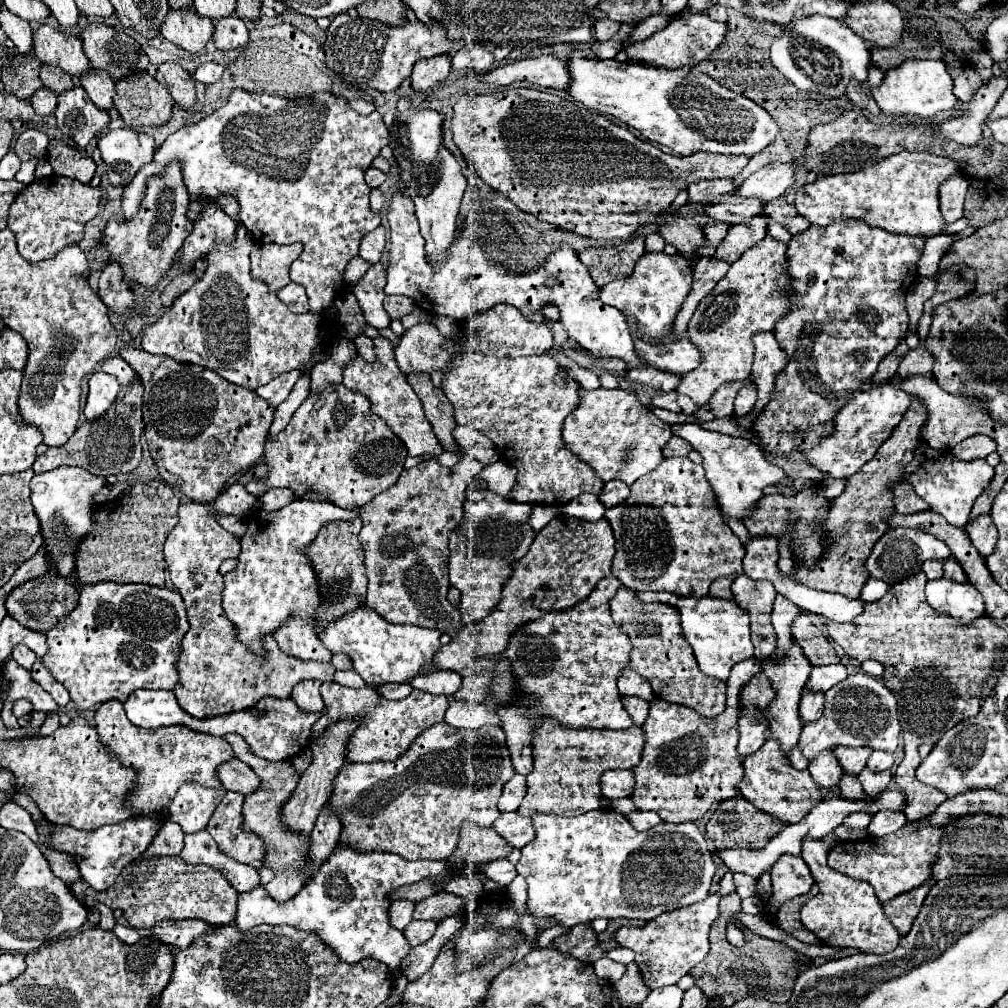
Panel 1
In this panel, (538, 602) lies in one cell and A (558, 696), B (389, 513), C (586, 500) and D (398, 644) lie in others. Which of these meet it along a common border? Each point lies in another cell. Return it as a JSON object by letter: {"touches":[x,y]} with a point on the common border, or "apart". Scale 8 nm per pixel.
{"A":{"touches":[552,610]},"B":{"touches":[459,633]},"C":{"touches":[580,519]},"D":{"touches":[433,657]}}

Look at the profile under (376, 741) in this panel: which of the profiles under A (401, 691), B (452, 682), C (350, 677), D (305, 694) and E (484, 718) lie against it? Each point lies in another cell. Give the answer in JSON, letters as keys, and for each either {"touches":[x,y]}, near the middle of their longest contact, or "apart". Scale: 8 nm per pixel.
{"A":{"touches":[390,699]},"B":{"touches":[431,693]},"C":{"touches":[348,686]},"D":{"touches":[321,695]},"E":{"touches":[446,710]}}

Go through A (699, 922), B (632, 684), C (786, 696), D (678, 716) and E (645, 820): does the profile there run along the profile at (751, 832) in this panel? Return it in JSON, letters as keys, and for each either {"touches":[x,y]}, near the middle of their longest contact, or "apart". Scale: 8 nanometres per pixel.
{"A":"apart","B":"apart","C":"apart","D":{"touches":[729,798]},"E":"apart"}

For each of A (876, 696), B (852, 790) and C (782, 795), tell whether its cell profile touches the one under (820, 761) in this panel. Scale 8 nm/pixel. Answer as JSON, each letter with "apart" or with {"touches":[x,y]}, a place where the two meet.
{"A":{"touches":[820,752]},"B":{"touches":[838,780]},"C":{"touches":[812,778]}}

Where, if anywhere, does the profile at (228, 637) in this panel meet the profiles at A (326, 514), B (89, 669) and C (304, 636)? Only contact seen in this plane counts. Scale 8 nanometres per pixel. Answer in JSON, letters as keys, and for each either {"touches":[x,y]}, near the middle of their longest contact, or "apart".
{"A":{"touches":[237,629]},"B":{"touches":[182,636]},"C":{"touches":[293,655]}}

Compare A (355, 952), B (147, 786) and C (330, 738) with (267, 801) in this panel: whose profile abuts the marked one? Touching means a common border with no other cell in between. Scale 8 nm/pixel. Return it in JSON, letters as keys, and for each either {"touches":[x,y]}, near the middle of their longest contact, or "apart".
{"A":{"touches":[286,900]},"B":{"touches":[230,745]},"C":{"touches":[283,809]}}

